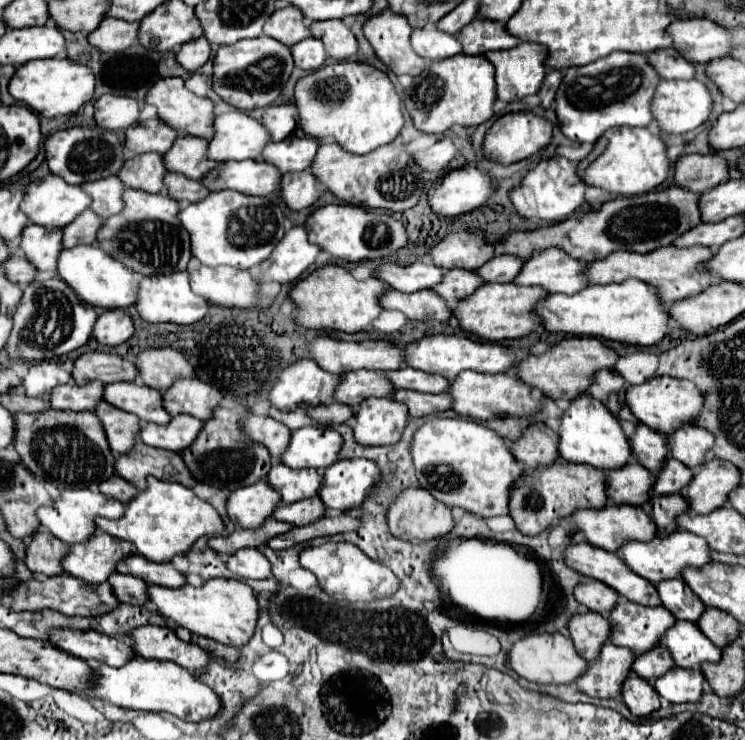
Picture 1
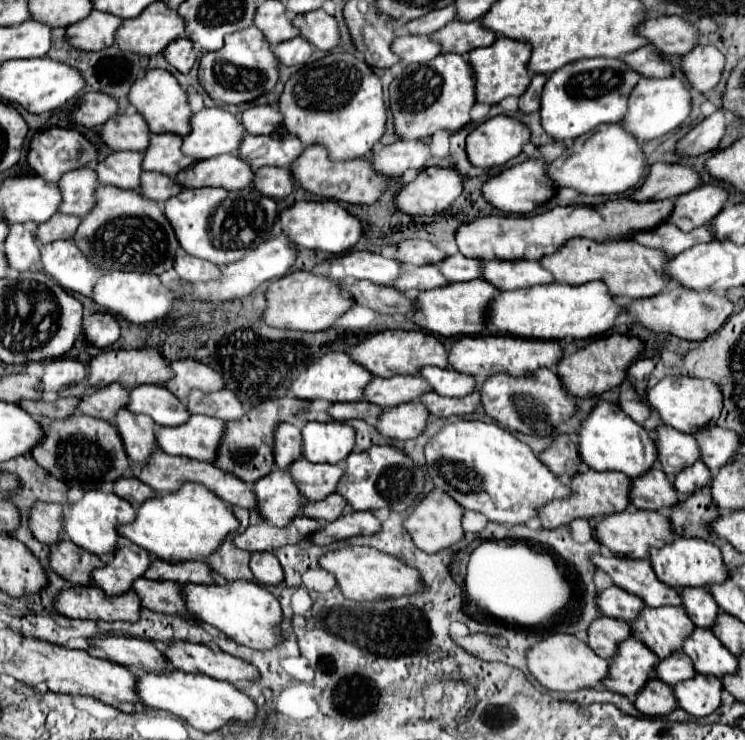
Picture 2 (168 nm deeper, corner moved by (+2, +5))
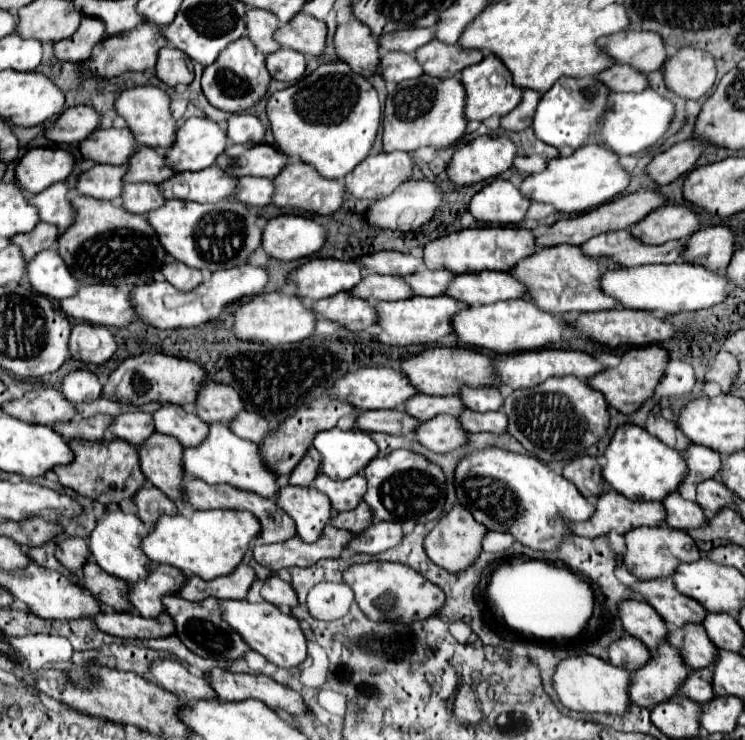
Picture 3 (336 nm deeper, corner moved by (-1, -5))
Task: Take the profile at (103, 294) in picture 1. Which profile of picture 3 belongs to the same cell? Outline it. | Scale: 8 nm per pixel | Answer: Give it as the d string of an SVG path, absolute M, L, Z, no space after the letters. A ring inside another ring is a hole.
M57 248L39 252L27 264L27 282L35 292L53 300L71 298L79 290L79 282L71 276L67 264L63 264Z

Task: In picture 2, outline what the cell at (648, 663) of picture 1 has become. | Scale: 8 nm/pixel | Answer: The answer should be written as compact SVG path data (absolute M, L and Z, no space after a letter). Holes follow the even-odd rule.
M678 650L678 654L674 652L668 658L664 658L656 668L656 678L664 680L670 686L674 686L678 682L686 682L694 676L696 676L694 664L682 650Z

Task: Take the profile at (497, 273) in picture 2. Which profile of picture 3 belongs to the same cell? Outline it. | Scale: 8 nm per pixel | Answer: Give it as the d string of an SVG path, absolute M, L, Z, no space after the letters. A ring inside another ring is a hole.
M475 272L455 276L445 294L467 302L469 306L483 306L499 300L523 298L527 296L527 286L509 272Z

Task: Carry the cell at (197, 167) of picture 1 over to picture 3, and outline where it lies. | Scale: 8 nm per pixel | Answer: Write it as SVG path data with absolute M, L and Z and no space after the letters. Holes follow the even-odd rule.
M139 148L129 160L129 172L125 174L127 182L151 182L161 184L175 174L173 168L165 162L165 152L157 148Z

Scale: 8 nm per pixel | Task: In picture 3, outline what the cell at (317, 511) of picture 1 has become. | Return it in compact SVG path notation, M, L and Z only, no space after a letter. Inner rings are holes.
M361 502L357 508L353 508L351 512L341 512L341 514L335 514L331 518L331 526L337 526L337 528L343 528L343 530L349 530L349 532L361 532L363 528L367 528L369 524L373 522L373 516L371 516L371 510L365 502Z

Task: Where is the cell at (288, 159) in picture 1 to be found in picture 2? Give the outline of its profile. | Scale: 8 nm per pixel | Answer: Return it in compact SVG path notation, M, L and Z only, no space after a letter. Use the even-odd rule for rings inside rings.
M274 132L268 136L246 134L238 148L238 158L248 162L254 170L260 166L288 168L300 154L300 140L288 132Z

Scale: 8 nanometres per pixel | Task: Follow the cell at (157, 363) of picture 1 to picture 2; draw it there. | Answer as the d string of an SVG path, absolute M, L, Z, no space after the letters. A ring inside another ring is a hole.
M192 358L174 360L172 370L176 376L166 384L166 388L184 402L192 390L202 390L210 394L224 388L222 376L198 360L192 360Z

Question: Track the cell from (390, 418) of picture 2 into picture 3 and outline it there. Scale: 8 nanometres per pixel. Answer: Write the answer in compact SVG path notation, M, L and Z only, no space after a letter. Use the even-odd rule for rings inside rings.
M439 414L427 422L421 422L415 430L415 436L419 444L439 454L451 452L467 442L467 434L461 430L457 418L447 414Z

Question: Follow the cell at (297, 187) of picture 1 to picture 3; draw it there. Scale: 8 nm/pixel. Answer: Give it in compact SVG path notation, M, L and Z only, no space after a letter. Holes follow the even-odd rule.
M257 176L239 178L239 186L235 192L237 200L249 206L267 206L273 202L273 194L275 194L273 180L257 178Z

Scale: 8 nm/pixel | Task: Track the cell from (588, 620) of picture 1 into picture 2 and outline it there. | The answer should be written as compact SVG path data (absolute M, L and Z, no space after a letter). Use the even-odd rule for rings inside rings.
M602 616L594 620L588 628L588 646L602 658L612 660L618 652L618 646L632 634L630 624L624 620Z

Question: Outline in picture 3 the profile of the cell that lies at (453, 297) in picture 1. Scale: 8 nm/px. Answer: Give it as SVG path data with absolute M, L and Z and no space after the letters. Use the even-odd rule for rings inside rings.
M367 274L363 278L363 284L357 284L351 294L361 296L369 300L371 304L375 302L391 302L391 300L403 300L415 296L411 292L411 286L403 282L397 276L381 276L381 274Z

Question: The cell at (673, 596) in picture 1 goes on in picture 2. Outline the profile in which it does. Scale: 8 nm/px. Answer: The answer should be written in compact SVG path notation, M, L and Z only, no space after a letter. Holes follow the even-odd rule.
M692 588L692 590L678 590L678 592L684 600L682 606L686 608L690 620L698 628L712 628L716 624L720 606L712 598L712 594L708 594L706 588Z

